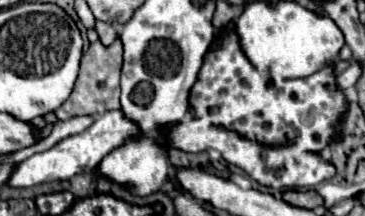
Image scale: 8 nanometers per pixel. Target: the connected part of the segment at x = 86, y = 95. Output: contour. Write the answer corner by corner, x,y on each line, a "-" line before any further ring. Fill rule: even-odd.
116,40
112,46
102,46
100,42
92,44
90,50
84,54
80,64
80,76
74,84
70,98
56,110
60,120
68,120
80,114
100,116
108,110
120,108
120,68
122,68
122,44

